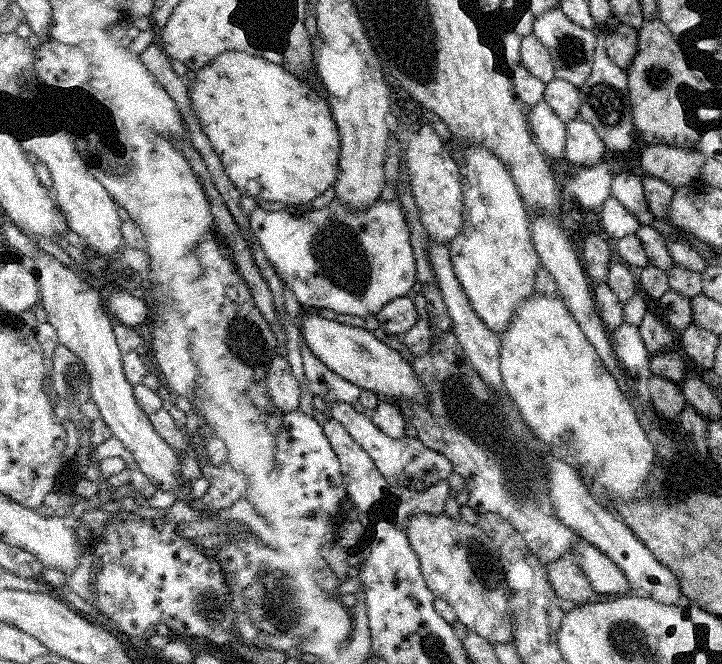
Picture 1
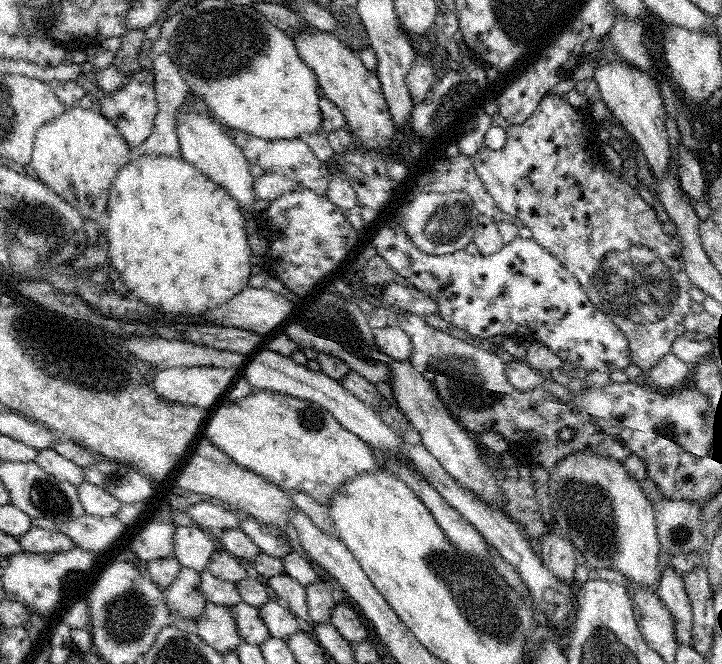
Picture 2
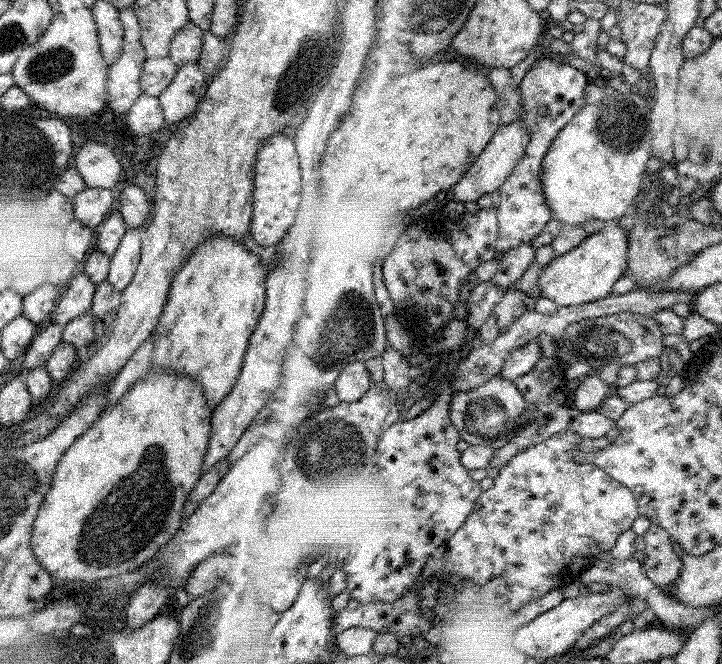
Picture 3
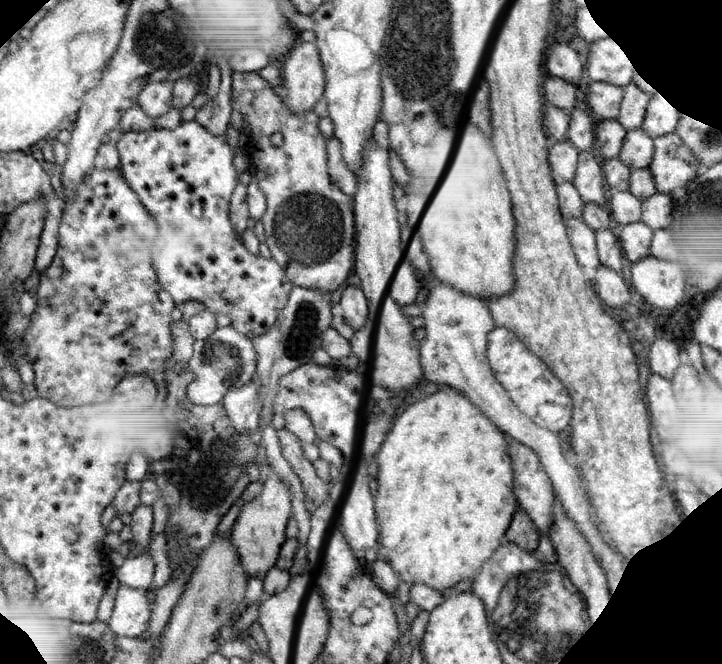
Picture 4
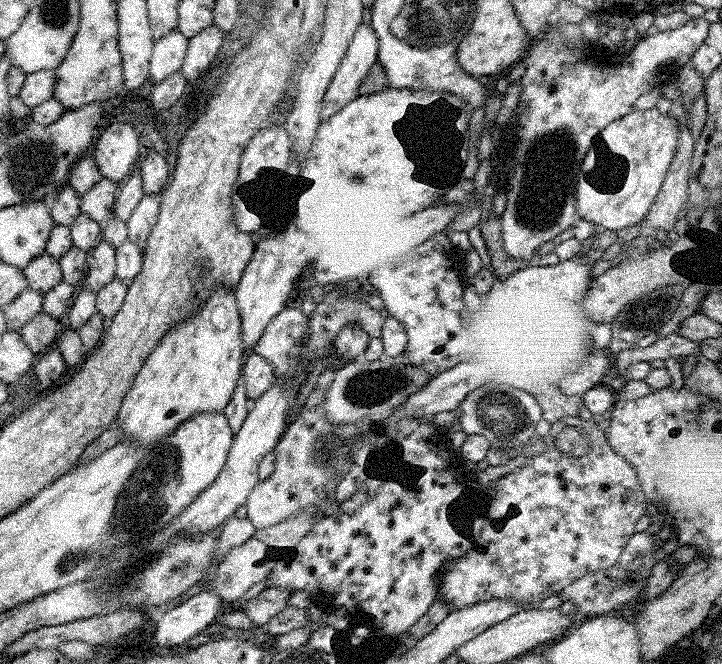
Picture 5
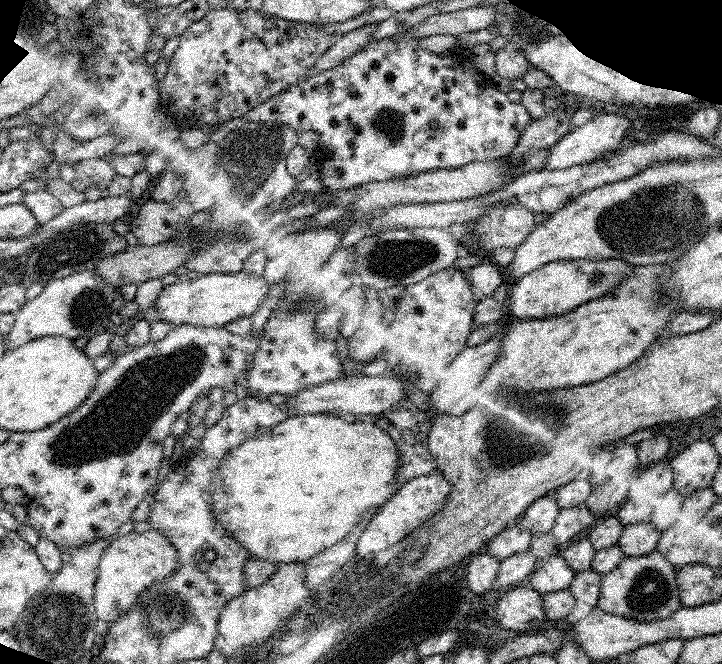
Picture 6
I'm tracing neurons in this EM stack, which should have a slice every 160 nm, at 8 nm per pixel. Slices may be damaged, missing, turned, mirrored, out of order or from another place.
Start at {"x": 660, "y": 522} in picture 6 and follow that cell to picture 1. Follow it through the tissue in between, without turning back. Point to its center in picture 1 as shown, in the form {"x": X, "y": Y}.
{"x": 707, "y": 315}

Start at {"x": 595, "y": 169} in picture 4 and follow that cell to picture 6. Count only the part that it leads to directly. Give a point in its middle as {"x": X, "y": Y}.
{"x": 575, "y": 519}

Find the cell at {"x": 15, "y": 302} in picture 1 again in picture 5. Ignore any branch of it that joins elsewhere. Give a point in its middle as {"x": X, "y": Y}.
{"x": 720, "y": 306}

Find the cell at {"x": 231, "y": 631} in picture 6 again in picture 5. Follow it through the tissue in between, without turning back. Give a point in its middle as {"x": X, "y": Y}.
{"x": 362, "y": 53}

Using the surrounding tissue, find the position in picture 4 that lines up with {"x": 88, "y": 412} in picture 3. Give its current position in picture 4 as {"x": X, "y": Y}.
{"x": 491, "y": 93}

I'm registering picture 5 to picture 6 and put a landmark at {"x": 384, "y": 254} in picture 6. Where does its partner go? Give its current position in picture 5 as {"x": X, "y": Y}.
{"x": 360, "y": 402}

